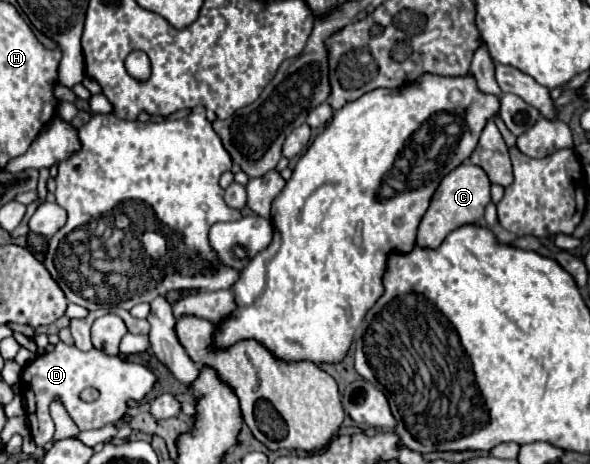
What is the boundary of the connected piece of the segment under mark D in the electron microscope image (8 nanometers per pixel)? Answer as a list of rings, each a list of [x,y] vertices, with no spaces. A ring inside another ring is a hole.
[[[57,342],[51,352],[37,356],[29,366],[25,366],[21,374],[23,398],[25,398],[33,442],[41,448],[53,440],[55,424],[49,414],[49,404],[53,400],[61,400],[61,404],[65,406],[73,422],[79,426],[79,430],[95,430],[123,418],[127,412],[127,402],[129,400],[139,402],[145,394],[153,390],[155,382],[157,382],[155,374],[141,364],[123,360],[119,356],[111,356],[99,348],[81,352],[77,346]],[[89,386],[95,386],[101,392],[101,396],[93,402],[83,402],[79,394],[83,388],[89,388]]]

